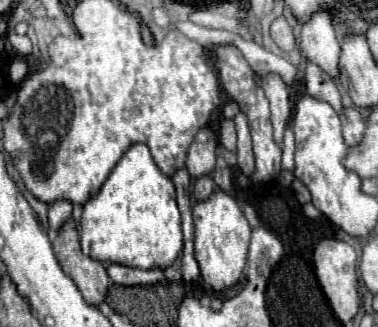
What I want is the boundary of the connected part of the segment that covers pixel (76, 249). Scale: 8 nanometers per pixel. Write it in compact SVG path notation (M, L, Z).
M69 218L57 232L57 238L53 240L53 250L63 272L75 282L87 304L97 306L99 302L103 302L107 286L111 282L109 274L99 260L93 260L91 256L85 256L81 252L79 232L73 218Z

